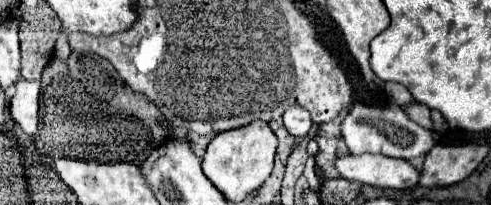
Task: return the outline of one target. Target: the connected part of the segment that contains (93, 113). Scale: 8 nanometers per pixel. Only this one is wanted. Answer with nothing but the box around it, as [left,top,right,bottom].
[36,53,172,165]

